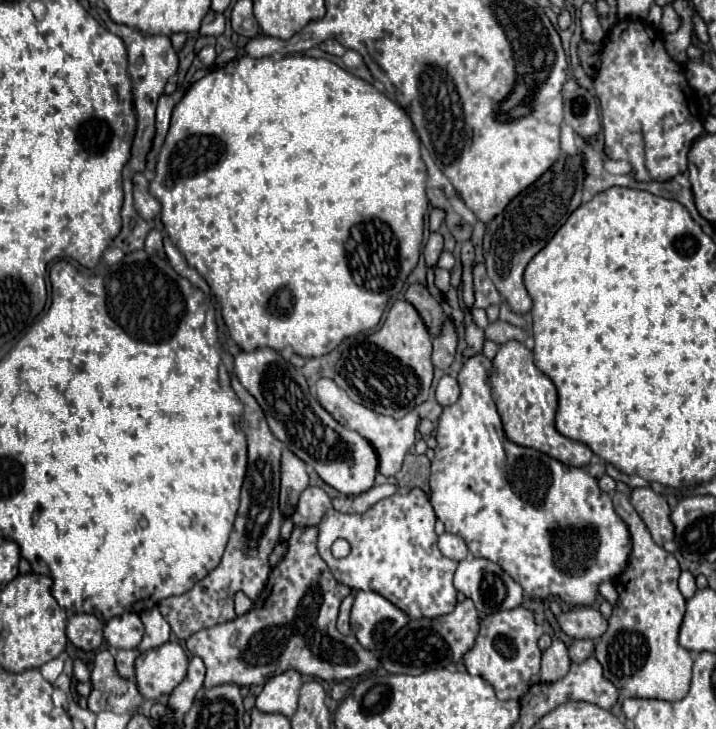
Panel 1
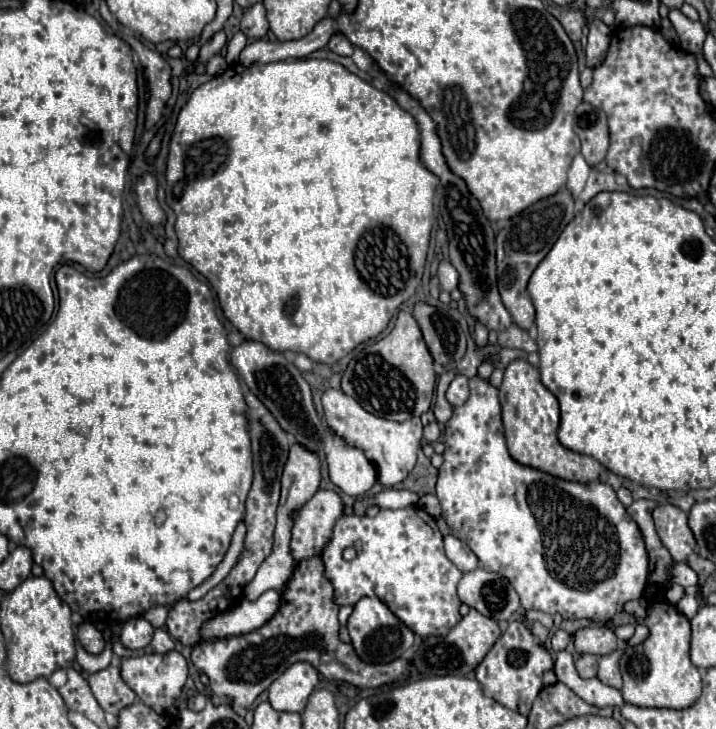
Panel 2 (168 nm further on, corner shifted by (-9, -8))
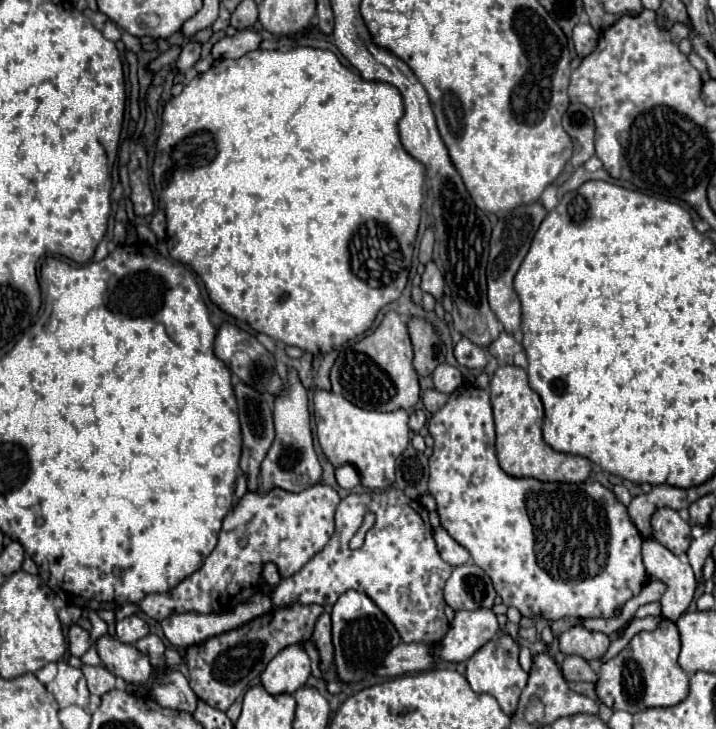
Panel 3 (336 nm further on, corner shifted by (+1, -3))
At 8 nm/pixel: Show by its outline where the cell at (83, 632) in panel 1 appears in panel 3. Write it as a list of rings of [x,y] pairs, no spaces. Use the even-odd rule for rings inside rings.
[[[72,625],[67,634],[68,651],[81,658],[90,648],[90,633],[79,625]]]

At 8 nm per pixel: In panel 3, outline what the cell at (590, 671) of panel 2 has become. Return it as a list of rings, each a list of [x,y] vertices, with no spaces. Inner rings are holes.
[[[568,655],[562,663],[562,675],[566,681],[596,681],[596,673],[592,671],[590,663],[578,655]]]

